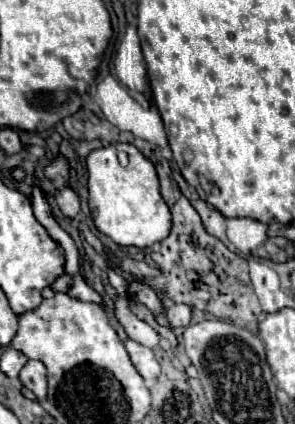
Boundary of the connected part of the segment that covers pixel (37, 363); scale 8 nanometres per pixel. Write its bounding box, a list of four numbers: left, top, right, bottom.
[21,360,47,402]

